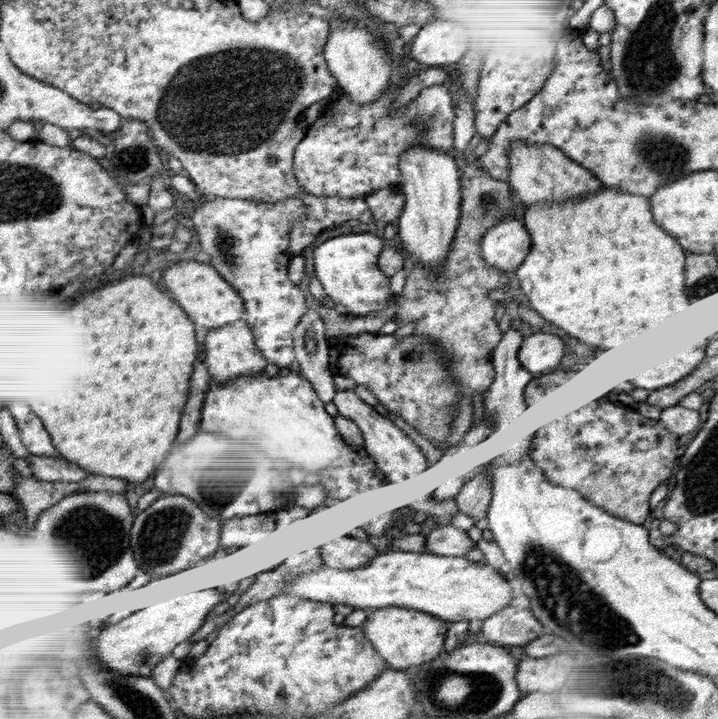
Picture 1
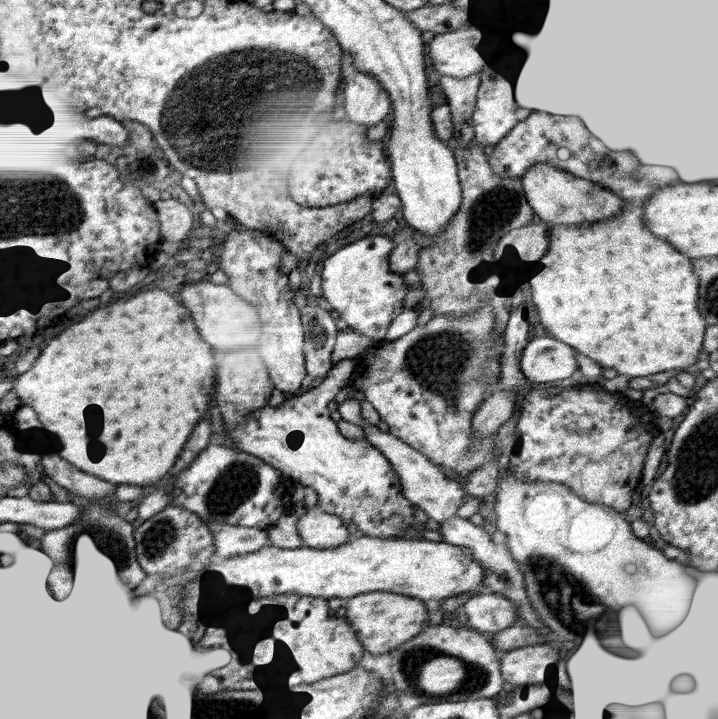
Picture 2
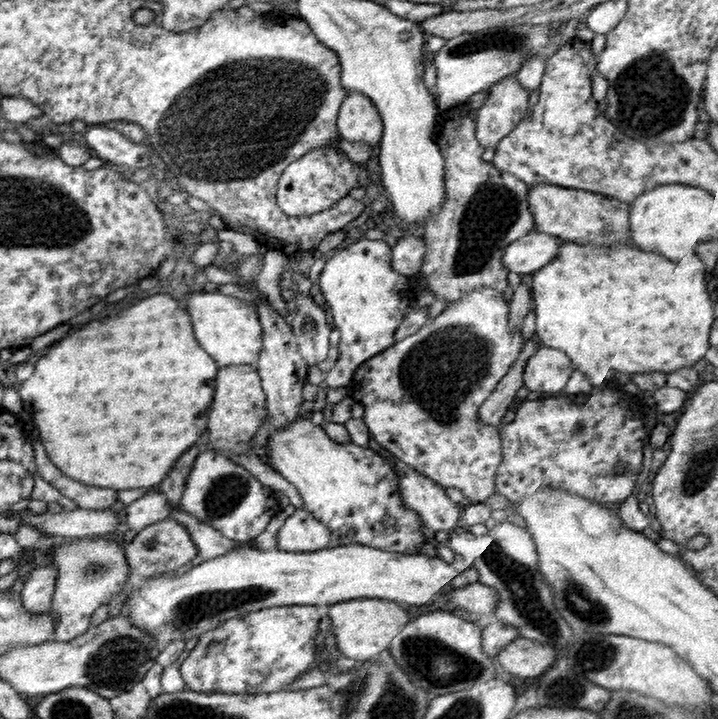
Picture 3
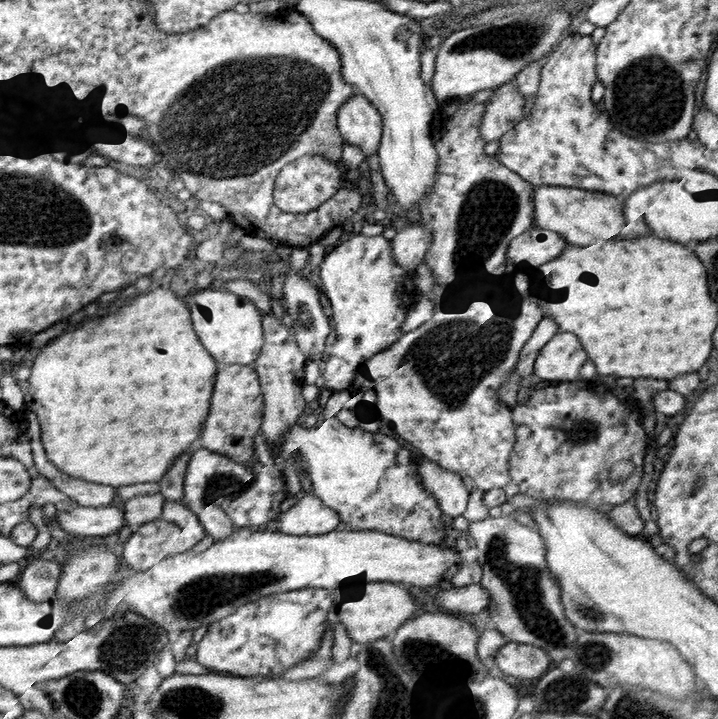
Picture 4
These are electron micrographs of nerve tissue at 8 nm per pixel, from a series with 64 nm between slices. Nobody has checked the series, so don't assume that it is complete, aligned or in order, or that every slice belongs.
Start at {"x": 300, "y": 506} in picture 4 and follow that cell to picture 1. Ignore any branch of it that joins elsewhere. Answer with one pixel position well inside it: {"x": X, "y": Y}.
{"x": 338, "y": 551}

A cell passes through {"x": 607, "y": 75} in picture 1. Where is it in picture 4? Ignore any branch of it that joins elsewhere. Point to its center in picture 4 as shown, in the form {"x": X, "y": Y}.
{"x": 565, "y": 142}

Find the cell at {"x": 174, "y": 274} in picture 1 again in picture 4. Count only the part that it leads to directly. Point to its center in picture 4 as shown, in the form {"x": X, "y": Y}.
{"x": 231, "y": 327}

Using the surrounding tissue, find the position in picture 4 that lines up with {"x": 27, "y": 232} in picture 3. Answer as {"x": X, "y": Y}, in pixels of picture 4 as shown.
{"x": 24, "y": 229}

